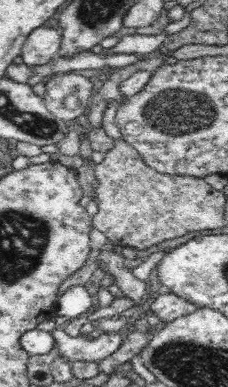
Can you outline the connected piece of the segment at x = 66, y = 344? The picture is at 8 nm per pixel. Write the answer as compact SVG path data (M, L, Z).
M61 327L52 331L58 343L58 353L72 365L75 362L100 362L112 355L121 345L123 339L117 332L104 333L90 340L82 335L70 337Z

